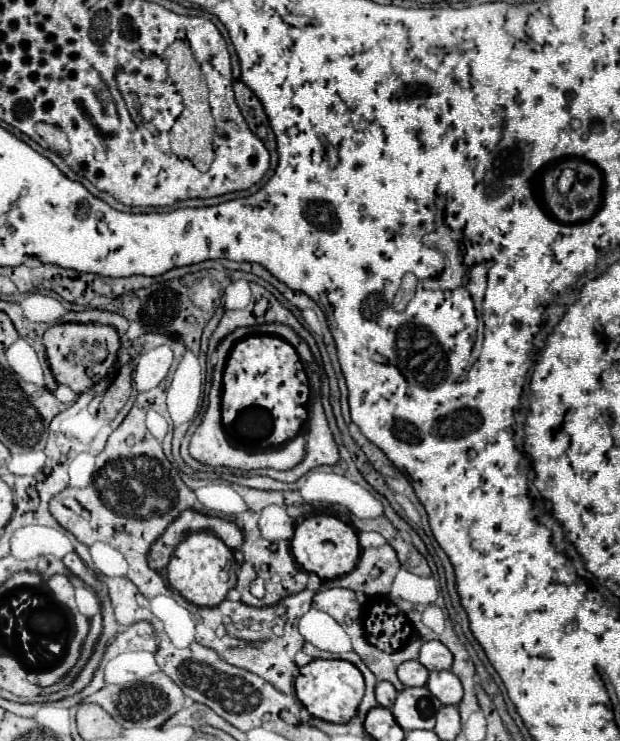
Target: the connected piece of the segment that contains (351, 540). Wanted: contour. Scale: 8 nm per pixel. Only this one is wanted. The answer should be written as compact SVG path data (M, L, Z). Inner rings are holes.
M311 514L305 518L297 528L295 536L291 540L291 550L297 560L297 564L309 572L317 574L321 580L339 578L347 572L351 572L359 560L359 544L357 544L357 532L341 522L339 518L331 514Z

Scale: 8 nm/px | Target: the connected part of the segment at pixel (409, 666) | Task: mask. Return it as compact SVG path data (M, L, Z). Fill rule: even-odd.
M409 660L409 662L403 662L397 668L397 676L403 682L403 686L411 686L413 688L413 686L425 686L429 672L417 660Z

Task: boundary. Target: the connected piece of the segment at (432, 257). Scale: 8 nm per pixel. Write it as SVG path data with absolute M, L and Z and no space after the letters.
M425 248L425 250L421 250L421 260L417 258L417 272L427 272L427 274L417 274L417 278L419 280L423 280L423 278L437 278L439 276L439 272L441 272L441 268L443 268L443 258L439 260L439 254L437 252L433 252L433 250L429 250L429 248Z

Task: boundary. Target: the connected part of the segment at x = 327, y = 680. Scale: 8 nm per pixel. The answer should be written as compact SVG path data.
M311 660L299 670L295 680L295 692L299 702L309 710L311 716L325 722L347 722L355 716L357 706L363 698L363 674L345 660Z

